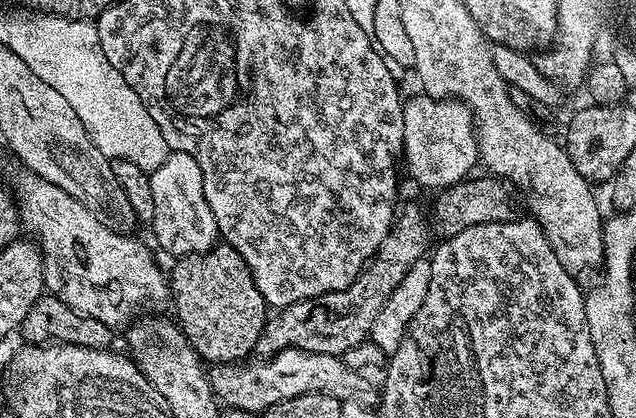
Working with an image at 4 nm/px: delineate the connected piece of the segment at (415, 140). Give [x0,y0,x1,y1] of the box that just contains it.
[402,94,479,190]

